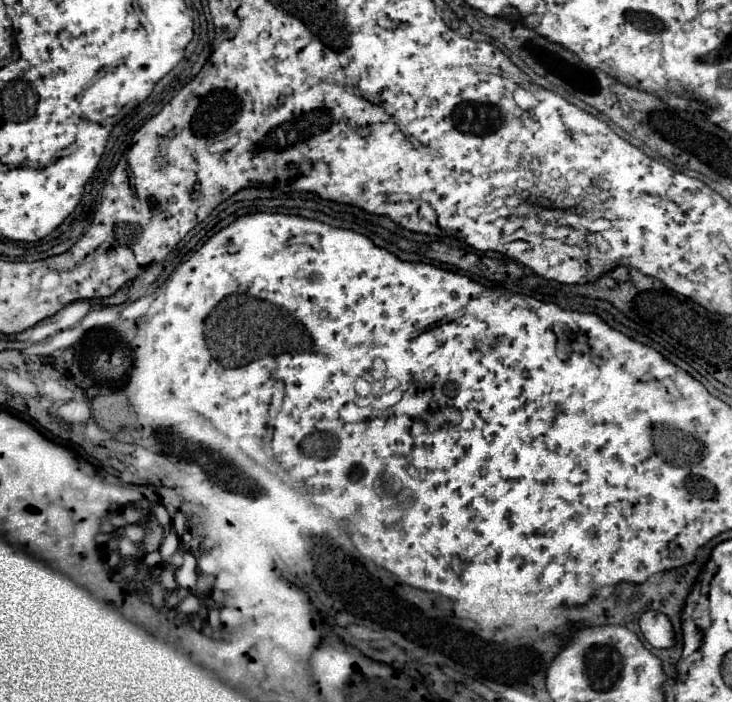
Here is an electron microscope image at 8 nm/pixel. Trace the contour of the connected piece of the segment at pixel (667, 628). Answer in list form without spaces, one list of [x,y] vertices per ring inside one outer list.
[[[645,612],[639,620],[645,640],[653,648],[671,648],[675,644],[675,630],[671,620],[661,612]]]

